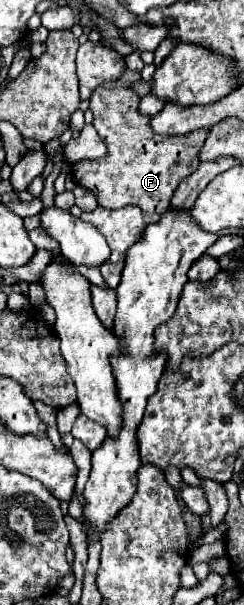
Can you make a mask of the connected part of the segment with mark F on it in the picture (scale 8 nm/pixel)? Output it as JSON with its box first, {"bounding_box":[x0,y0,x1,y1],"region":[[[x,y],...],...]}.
{"bounding_box":[72,70,208,214],"region":[[[126,70],[122,78],[98,86],[90,98],[94,112],[94,128],[106,144],[106,156],[98,160],[80,160],[72,166],[74,180],[88,188],[104,208],[122,208],[126,204],[140,206],[144,212],[164,214],[178,184],[198,168],[198,146],[206,140],[208,130],[196,130],[184,136],[160,136],[148,126],[150,116],[138,112],[140,98],[132,92],[132,84],[140,80],[140,72]]]}

